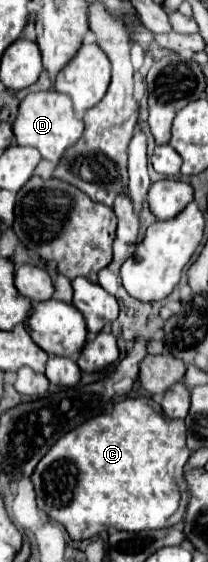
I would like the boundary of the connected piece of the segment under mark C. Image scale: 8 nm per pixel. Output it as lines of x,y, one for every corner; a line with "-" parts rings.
150,397
122,399
114,405
112,413
96,415
70,433
40,459
32,473
32,485
36,491
38,509
50,519
62,523
70,539
90,539
100,531
142,531
164,529
180,521
180,499
184,483
184,465
188,461
186,427
184,421
170,421
160,413
160,405

